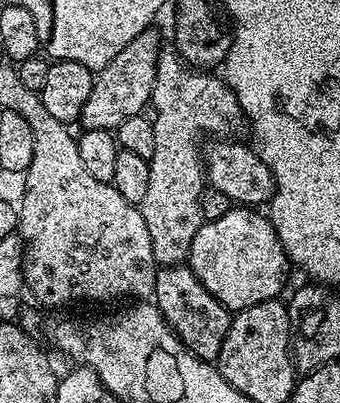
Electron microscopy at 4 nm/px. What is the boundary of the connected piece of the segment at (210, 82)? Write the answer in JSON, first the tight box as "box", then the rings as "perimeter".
{"box":[137,49,245,267],"perimeter":[[[174,49],[159,52],[149,107],[152,112],[155,110],[155,115],[150,116],[153,125],[153,157],[149,160],[149,189],[145,193],[145,201],[137,206],[141,217],[145,217],[145,229],[149,229],[149,241],[153,245],[156,264],[159,267],[177,267],[188,262],[193,237],[197,237],[197,229],[205,221],[201,207],[205,188],[205,159],[201,154],[199,139],[238,136],[235,134],[242,127],[244,130],[245,120],[237,97],[222,78],[210,70],[189,66]]]}

